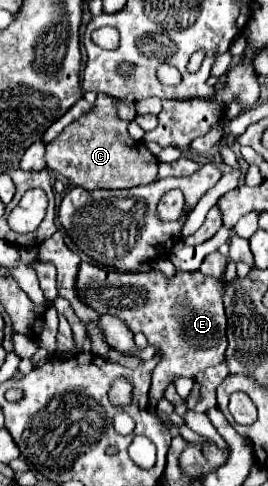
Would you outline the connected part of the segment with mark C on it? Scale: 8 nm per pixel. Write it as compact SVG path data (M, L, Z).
M99 94L95 110L81 116L69 124L57 140L47 144L45 164L53 172L65 176L75 186L85 190L95 188L133 188L141 184L155 182L157 178L157 158L147 150L145 142L137 142L129 136L127 120L117 116L115 100L111 96Z

